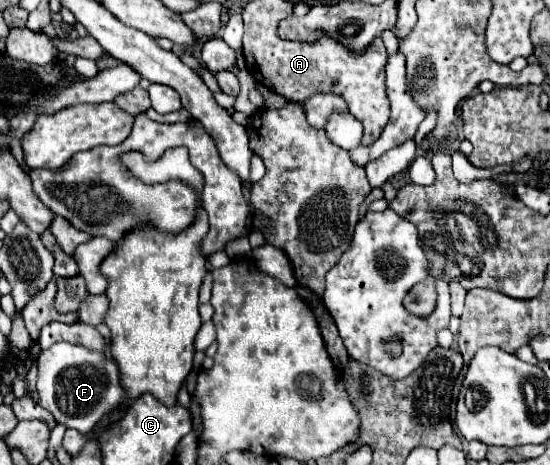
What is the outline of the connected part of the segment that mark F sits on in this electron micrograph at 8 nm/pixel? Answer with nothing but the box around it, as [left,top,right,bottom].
[38,343,124,433]

